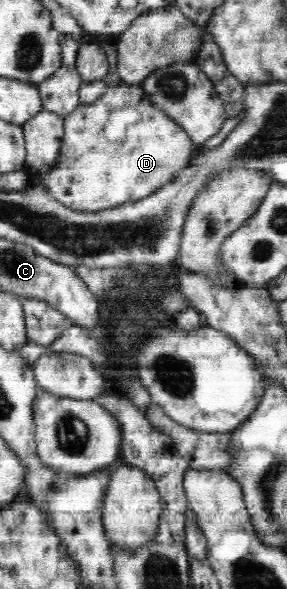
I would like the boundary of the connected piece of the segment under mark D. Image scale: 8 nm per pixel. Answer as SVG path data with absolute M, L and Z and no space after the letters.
M124 84L110 86L105 91L103 96L100 96L98 100L94 102L80 105L76 107L68 116L63 117L63 137L62 144L60 148L60 154L56 160L56 165L54 165L50 172L42 173L41 175L34 174L31 184L40 184L47 187L56 199L60 202L66 203L68 207L72 207L75 210L80 211L98 211L104 210L106 207L116 207L122 204L126 204L129 200L136 201L142 198L150 196L155 193L158 189L167 185L168 182L174 180L176 174L187 168L190 165L190 158L194 156L194 144L190 140L190 135L179 125L176 119L171 118L170 115L166 113L163 109L160 109L154 101L148 96L148 92L144 91L144 88L139 84Z

